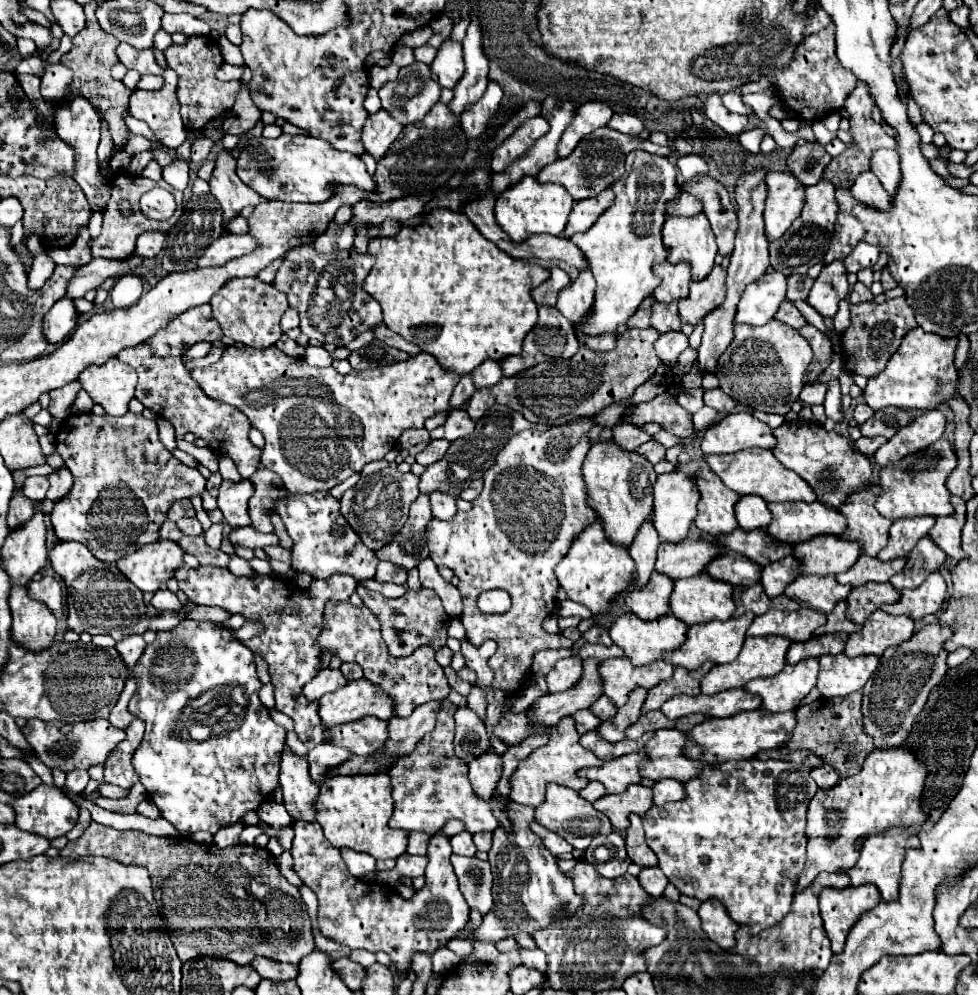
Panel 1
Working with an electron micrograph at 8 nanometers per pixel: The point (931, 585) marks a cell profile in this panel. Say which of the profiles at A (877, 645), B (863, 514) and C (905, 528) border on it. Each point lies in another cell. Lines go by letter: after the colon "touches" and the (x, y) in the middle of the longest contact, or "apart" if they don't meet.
A: touches (896, 614)
B: apart
C: apart

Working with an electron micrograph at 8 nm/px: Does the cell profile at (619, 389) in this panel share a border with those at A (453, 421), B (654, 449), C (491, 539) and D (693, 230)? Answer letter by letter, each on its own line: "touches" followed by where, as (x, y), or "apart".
A: touches (468, 414)
B: apart
C: touches (571, 420)
D: apart

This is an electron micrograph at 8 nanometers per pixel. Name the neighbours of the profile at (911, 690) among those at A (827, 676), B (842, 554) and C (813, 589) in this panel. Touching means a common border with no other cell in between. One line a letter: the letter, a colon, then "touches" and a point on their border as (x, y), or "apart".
A: touches (871, 675)
B: apart
C: apart

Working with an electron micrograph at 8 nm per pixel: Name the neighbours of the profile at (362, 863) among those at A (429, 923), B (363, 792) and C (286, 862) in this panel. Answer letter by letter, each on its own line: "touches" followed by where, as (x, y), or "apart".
A: touches (347, 867)
B: touches (359, 851)
C: apart

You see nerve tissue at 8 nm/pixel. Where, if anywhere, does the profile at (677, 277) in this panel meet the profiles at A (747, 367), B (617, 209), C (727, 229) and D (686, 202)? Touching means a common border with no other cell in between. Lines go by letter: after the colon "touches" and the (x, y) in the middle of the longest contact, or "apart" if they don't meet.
A: apart
B: touches (656, 274)
C: apart
D: apart

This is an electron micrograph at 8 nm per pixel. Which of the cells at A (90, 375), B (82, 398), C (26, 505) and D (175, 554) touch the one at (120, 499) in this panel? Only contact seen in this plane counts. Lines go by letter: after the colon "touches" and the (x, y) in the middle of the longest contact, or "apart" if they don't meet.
A: touches (117, 415)
B: touches (80, 412)
C: apart
D: touches (147, 543)

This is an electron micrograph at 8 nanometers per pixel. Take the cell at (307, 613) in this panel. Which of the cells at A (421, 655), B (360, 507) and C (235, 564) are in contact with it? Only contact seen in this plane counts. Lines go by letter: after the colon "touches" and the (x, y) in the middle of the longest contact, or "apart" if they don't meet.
A: touches (320, 621)
B: apart
C: touches (239, 575)

